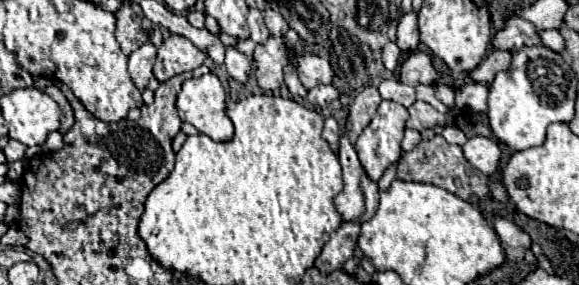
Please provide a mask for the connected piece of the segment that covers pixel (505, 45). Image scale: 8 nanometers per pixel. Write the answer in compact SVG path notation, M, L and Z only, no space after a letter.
M508 17L504 27L500 31L496 31L494 39L492 39L492 47L494 49L502 49L502 51L512 51L514 47L524 47L524 45L542 45L542 41L538 39L538 31L530 21L524 21L520 17Z

